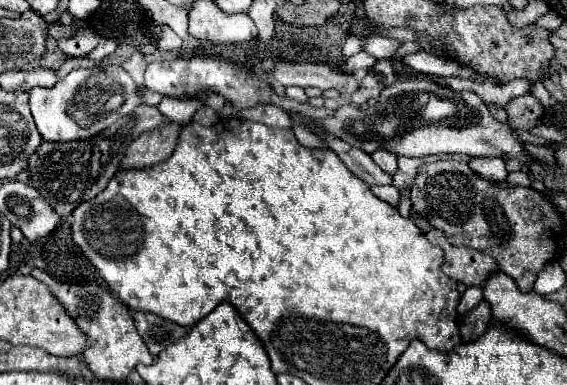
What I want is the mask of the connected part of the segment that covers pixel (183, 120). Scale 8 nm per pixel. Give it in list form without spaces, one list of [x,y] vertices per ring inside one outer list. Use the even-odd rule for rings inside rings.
[[[164,97],[158,105],[158,109],[162,111],[162,115],[166,115],[170,121],[186,125],[190,123],[192,115],[204,107],[204,103],[194,101],[194,99],[172,99],[172,97]]]

